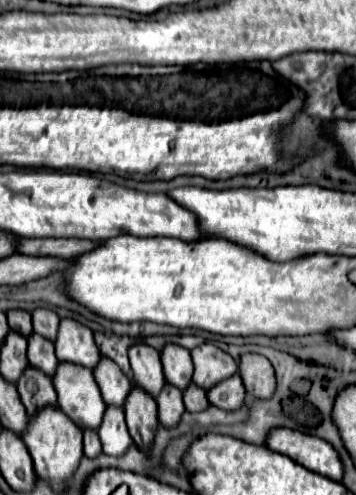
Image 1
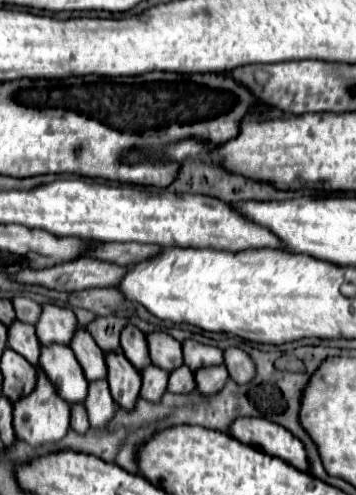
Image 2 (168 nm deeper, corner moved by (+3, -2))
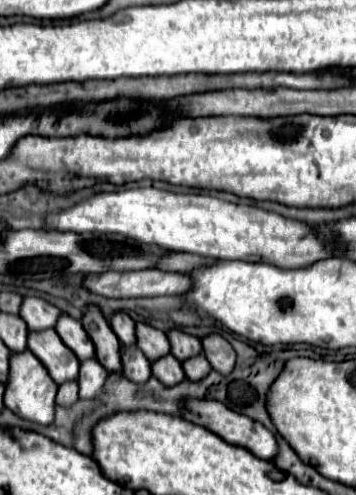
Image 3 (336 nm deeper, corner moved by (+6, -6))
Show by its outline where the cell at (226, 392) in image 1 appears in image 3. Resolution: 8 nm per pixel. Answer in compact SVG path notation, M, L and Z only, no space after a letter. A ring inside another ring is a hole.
M200 353L200 355L194 355L190 359L186 359L186 363L182 361L182 369L184 369L184 375L190 379L190 381L198 381L202 377L206 377L206 371L210 371L210 363L206 361L206 357Z

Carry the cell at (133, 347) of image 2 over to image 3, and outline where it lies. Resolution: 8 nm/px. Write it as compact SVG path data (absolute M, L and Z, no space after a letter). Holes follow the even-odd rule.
M116 311L110 317L110 327L118 335L120 343L124 343L124 345L134 345L136 343L136 323L132 321L132 317L128 313Z

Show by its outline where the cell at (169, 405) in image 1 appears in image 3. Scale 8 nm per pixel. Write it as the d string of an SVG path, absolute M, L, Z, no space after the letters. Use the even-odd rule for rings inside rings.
M120 345L120 359L122 359L122 373L134 383L146 383L150 379L150 361L142 355L136 345Z

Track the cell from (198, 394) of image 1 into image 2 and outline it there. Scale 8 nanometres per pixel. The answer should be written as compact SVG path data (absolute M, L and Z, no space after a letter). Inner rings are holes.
M181 365L177 371L169 375L169 387L171 393L191 393L195 391L195 375L189 371L189 367Z

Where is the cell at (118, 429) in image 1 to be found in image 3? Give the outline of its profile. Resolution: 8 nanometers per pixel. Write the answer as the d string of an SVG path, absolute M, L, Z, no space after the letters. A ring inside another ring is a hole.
M96 357L80 361L80 375L78 375L80 399L94 399L102 389L104 381L106 381L106 369L98 363Z

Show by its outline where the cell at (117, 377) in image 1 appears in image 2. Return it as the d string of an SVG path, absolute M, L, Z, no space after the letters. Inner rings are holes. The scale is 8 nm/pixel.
M77 331L77 339L73 339L73 347L77 361L81 363L87 381L103 381L107 379L107 361L105 353L97 347L93 337L87 331Z

